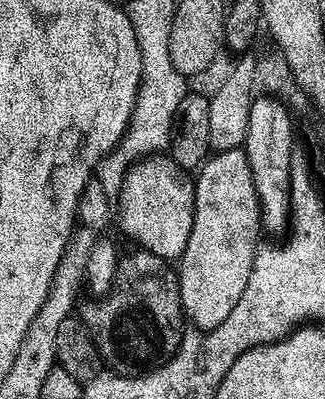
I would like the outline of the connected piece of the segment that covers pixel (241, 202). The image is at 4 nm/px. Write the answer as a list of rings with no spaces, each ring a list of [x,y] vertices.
[[[243,148],[215,152],[202,164],[195,178],[193,223],[185,249],[178,260],[180,267],[177,267],[176,274],[185,318],[188,321],[190,319],[197,330],[211,331],[232,313],[244,293],[245,286],[248,285],[252,261],[255,260],[255,253],[260,246],[258,235],[262,233],[261,207],[255,179]]]

